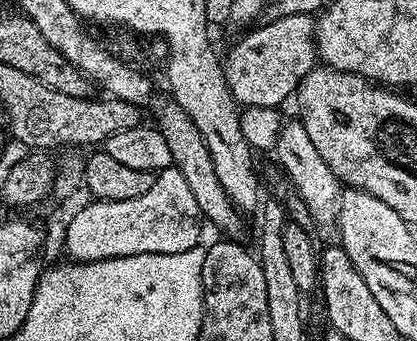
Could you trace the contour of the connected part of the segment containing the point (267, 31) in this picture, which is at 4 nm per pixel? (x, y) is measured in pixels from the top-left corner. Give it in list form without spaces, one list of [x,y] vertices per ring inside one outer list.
[[[282,16],[252,27],[240,44],[233,45],[222,67],[235,103],[248,108],[279,108],[290,96],[292,99],[305,74],[317,64],[315,26],[311,16]]]

